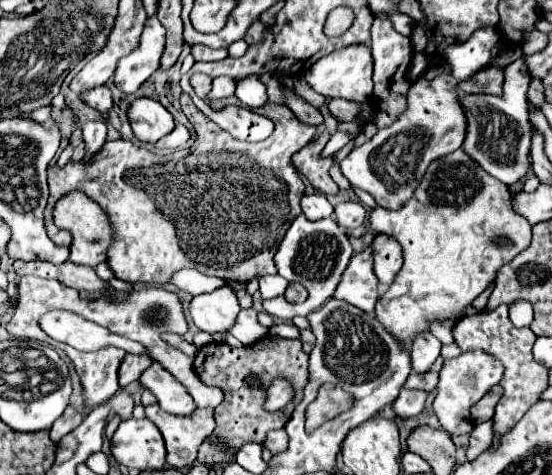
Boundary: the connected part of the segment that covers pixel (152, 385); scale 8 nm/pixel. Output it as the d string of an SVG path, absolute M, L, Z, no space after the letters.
M156 360L144 370L139 378L140 384L158 398L158 404L176 416L190 416L196 410L194 400L188 390Z

